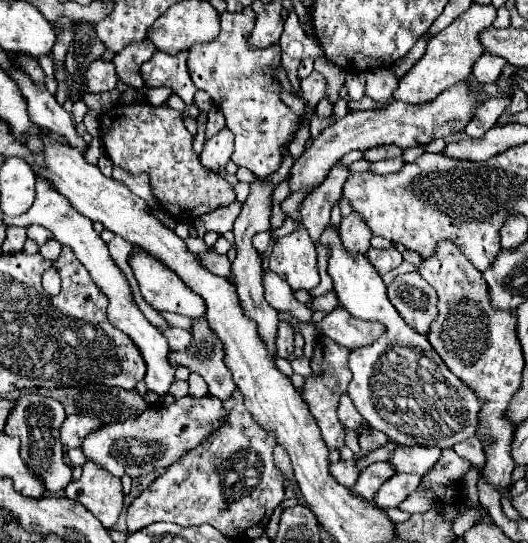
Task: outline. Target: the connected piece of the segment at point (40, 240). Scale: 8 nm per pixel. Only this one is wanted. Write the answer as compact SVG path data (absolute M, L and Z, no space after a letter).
M27 226L27 236L31 240L35 240L39 246L45 244L47 240L53 240L53 234L47 228L43 228L43 226Z

